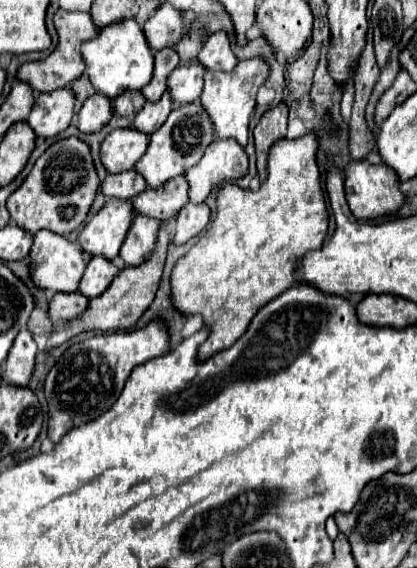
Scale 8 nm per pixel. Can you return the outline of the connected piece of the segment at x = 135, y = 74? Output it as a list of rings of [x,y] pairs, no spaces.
[[[123,19],[105,27],[95,39],[81,45],[81,55],[87,63],[87,75],[93,87],[111,99],[123,91],[143,89],[153,77],[153,49],[135,19]]]

